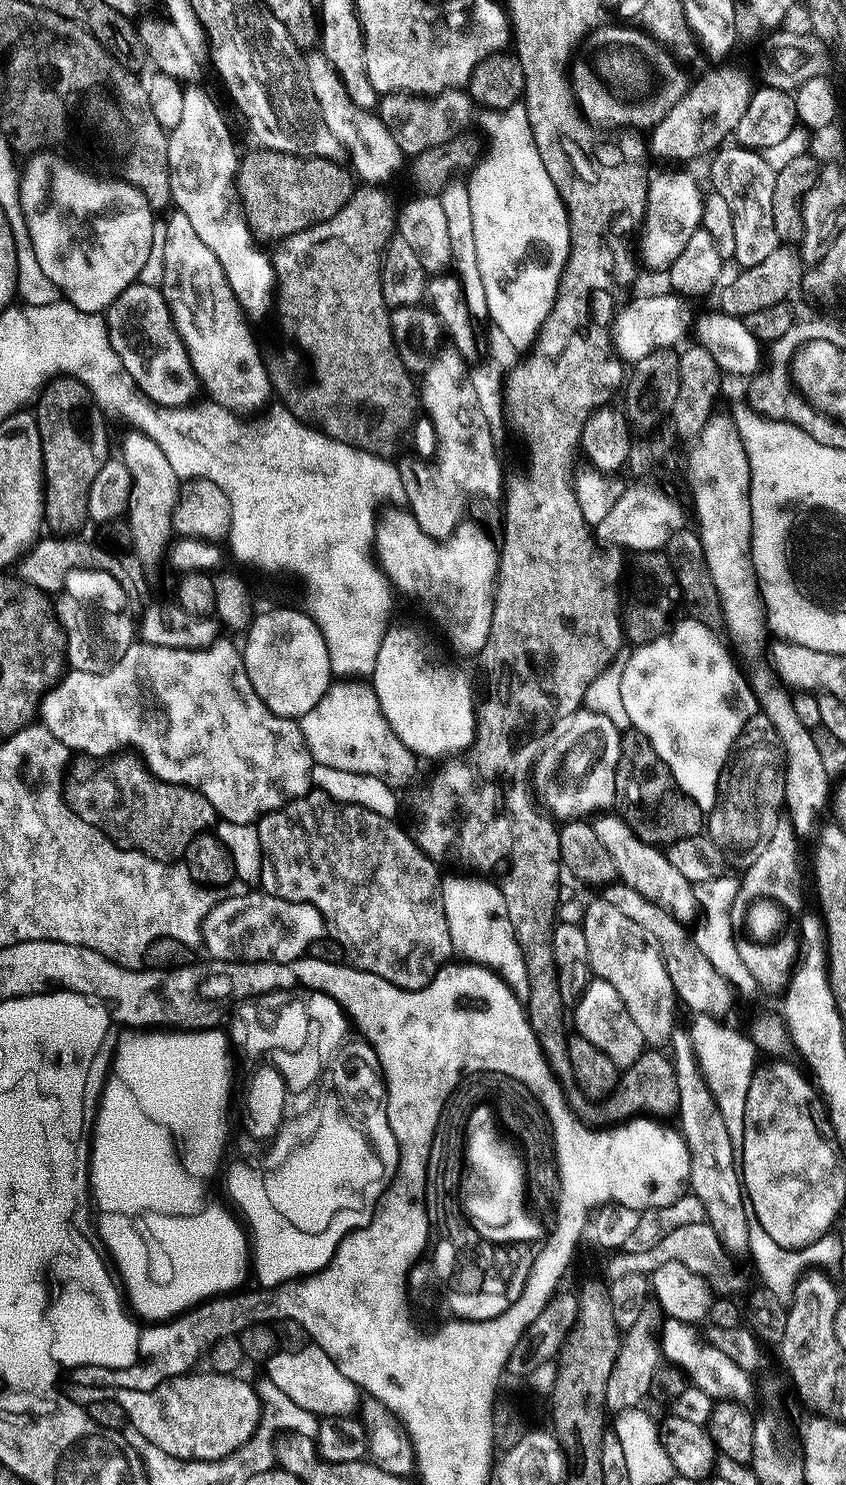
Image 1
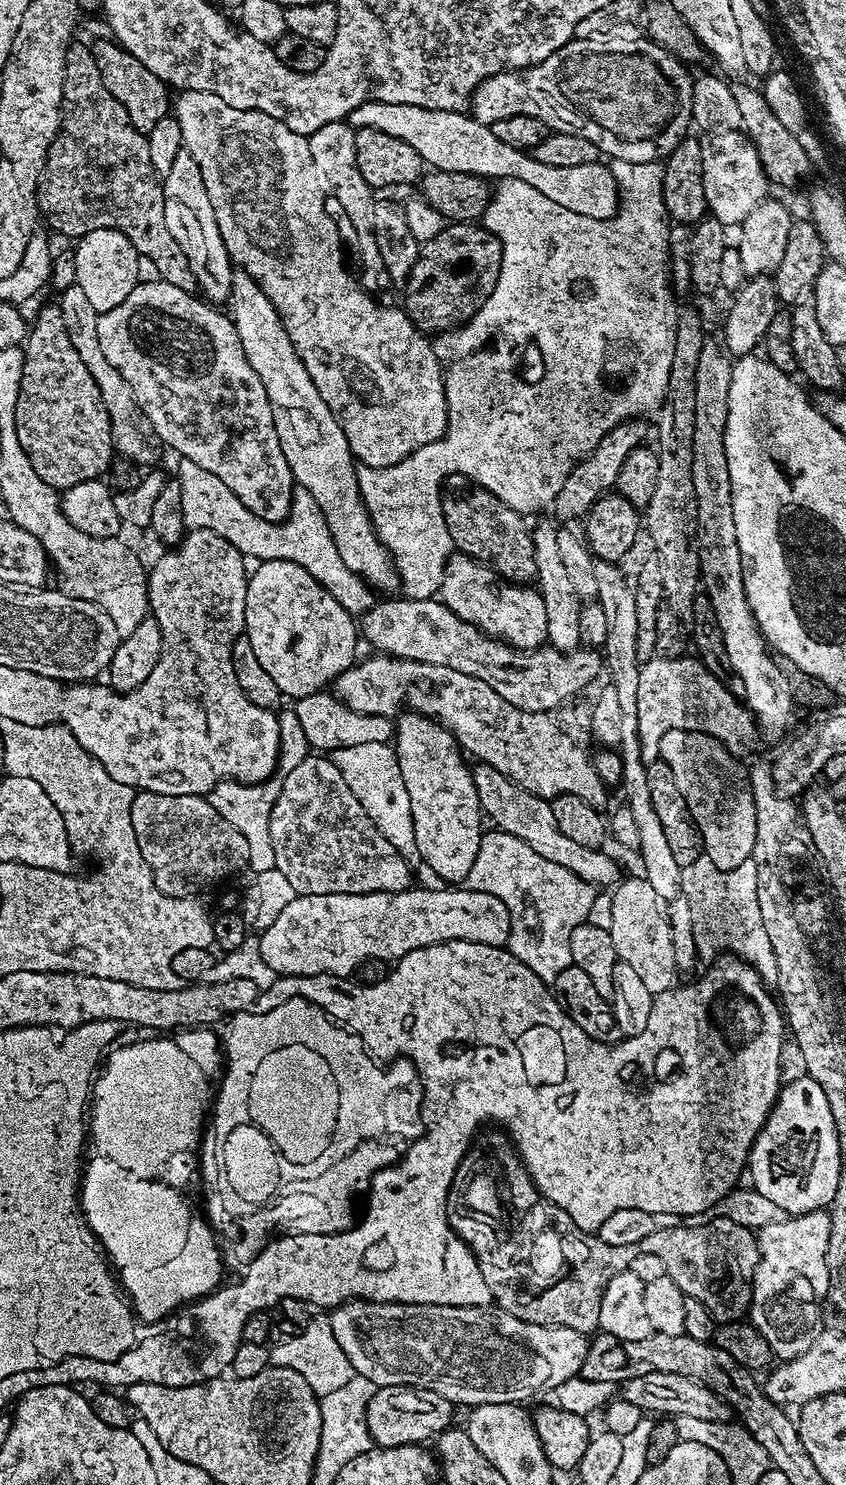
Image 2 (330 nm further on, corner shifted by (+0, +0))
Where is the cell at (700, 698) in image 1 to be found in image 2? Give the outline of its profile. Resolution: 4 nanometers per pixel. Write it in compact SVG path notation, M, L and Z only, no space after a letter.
M672 729L661 739L659 755L672 768L683 801L691 810L693 823L697 824L704 844L704 855L721 869L732 869L751 858L757 836L757 812L753 804L752 789L748 787L747 779L741 773L737 774L739 761L731 752L707 733Z

